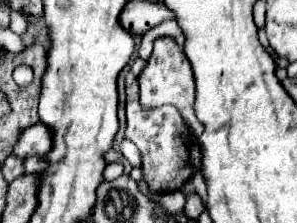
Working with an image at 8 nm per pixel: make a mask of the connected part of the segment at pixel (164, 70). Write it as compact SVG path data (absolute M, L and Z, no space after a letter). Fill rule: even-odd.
M159 38L155 41L151 58L147 60L145 70L139 74L139 88L141 88L141 106L145 110L159 108L163 104L175 106L183 120L189 124L193 134L201 136L203 134L203 124L197 120L193 112L193 102L195 102L195 80L193 80L193 70L189 60L185 58L183 48L177 45L171 38Z

